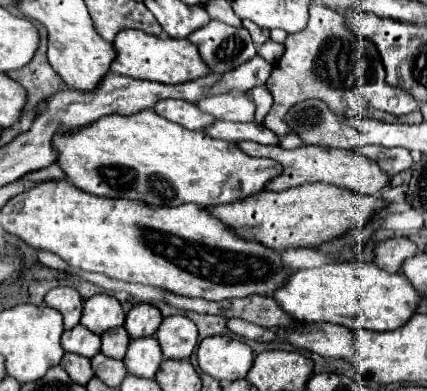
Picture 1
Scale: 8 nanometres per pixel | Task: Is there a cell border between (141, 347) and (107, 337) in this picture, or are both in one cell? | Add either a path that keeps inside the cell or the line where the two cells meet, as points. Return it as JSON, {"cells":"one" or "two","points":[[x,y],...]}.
{"cells":"two","points":[[123,360],[125,356],[125,351],[128,349],[128,344],[130,343],[131,339]]}

